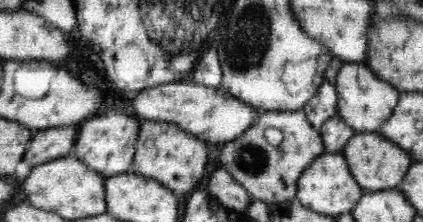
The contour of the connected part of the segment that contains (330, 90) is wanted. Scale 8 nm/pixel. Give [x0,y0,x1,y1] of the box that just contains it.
[302,80,338,129]

